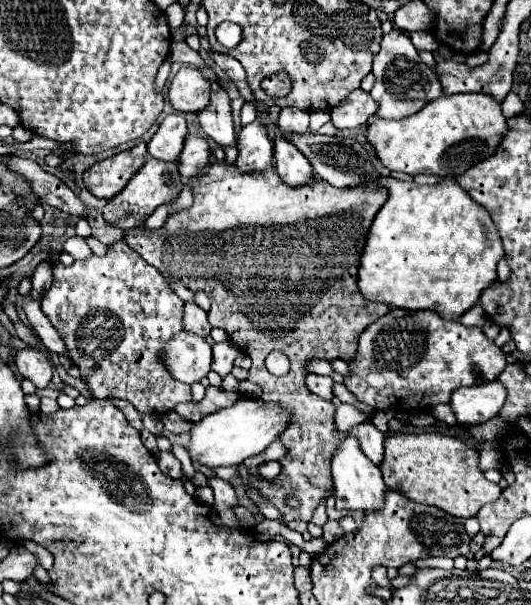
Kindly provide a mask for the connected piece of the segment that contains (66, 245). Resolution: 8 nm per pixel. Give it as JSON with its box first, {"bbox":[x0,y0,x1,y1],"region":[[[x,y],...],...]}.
{"bbox":[63,236,91,260],"region":[[[73,236],[73,238],[67,238],[63,242],[63,252],[67,252],[69,256],[73,256],[75,260],[79,260],[79,258],[87,258],[91,254],[91,248],[85,244],[83,238]]]}

